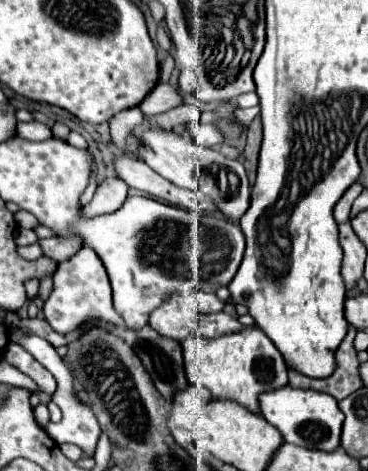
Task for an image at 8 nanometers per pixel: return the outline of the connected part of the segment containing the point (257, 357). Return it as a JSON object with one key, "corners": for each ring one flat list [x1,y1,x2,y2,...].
{"corners":[[247,327,243,331,227,333,225,337,221,335,217,339,189,335,189,339,185,339,181,345,187,377,191,383,207,387,215,399,233,399,253,413,259,413,259,393,279,389,289,383,283,357,259,327]]}

